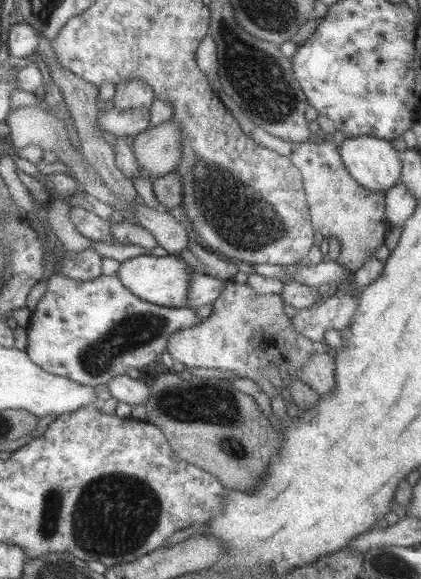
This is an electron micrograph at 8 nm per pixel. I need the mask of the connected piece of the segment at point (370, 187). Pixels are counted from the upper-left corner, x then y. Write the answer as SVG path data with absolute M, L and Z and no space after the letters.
M358 135L345 138L338 149L348 174L368 191L385 192L401 177L400 152L391 145L390 140L382 140L370 135Z

